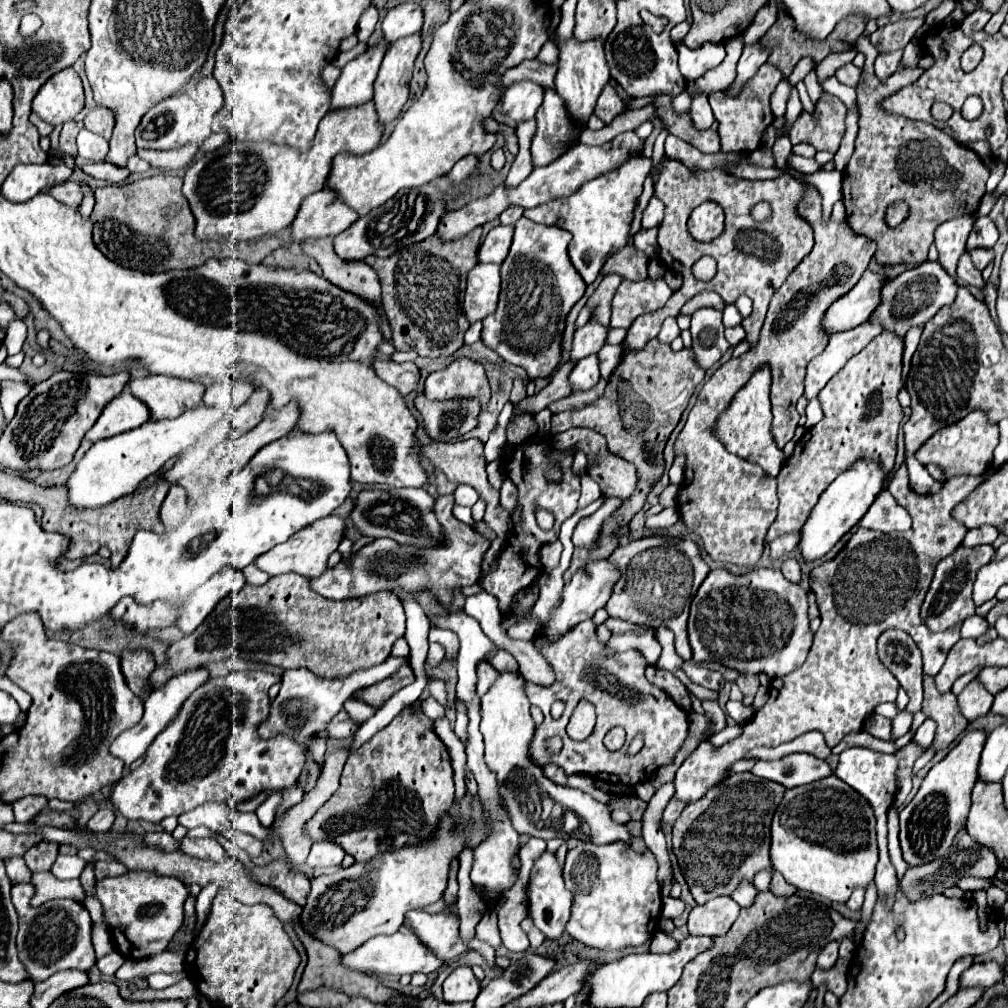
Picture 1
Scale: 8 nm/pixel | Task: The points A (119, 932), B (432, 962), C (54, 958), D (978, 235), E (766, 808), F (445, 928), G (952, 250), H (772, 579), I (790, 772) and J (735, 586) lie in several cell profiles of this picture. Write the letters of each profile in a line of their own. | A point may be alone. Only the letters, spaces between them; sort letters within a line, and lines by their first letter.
A
B
C
D
E
F
G
H J
I

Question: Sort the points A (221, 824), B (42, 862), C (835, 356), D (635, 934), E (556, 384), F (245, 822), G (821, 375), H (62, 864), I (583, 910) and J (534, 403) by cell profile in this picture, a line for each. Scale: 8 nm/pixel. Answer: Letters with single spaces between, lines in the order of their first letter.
A
B
C G
D I
E J
F
H

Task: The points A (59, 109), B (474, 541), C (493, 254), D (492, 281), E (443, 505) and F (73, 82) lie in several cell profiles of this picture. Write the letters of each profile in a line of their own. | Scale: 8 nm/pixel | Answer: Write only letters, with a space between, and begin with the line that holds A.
A F
B E
C
D

